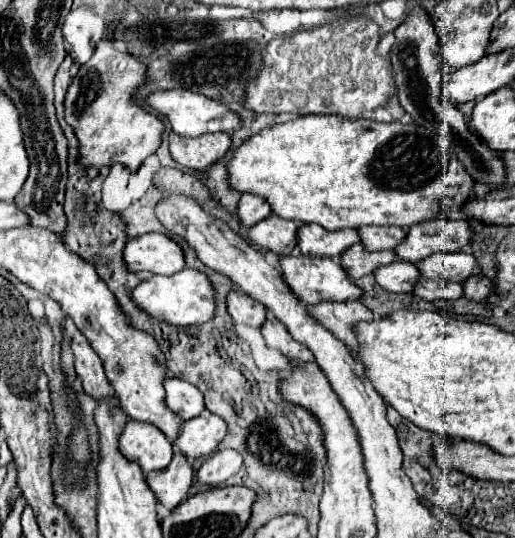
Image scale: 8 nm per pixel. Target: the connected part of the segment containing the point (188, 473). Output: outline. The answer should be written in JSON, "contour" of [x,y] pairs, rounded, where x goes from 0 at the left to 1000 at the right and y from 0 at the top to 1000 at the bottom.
{"contour":[[[338,838],[338,853],[322,872],[283,883],[283,898],[303,920],[303,928],[318,942],[326,942],[309,946],[317,948],[313,959],[307,959],[309,968],[330,954],[328,946],[338,946],[353,931],[353,924],[373,901],[373,890],[377,890],[377,872],[369,868],[365,853],[353,849],[353,842],[346,838]]]}

